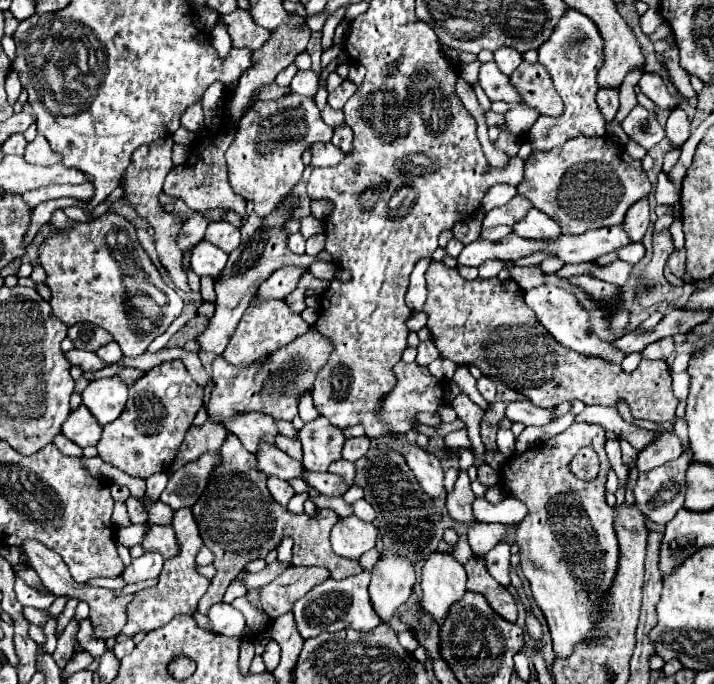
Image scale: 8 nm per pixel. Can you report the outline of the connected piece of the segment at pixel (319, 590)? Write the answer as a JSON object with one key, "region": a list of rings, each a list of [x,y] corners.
{"region":[[[361,572],[345,580],[327,578],[323,584],[311,588],[301,600],[297,600],[293,606],[293,616],[303,640],[319,636],[321,632],[337,632],[345,628],[353,628],[361,632],[369,632],[377,628],[381,624],[381,618],[377,616],[377,612],[373,612],[373,606],[369,600],[369,592],[367,592],[369,578],[371,578],[371,572]]]}

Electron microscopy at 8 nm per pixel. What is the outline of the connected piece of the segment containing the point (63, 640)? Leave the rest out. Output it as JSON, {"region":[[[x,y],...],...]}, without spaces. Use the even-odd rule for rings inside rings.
{"region":[[[69,622],[69,626],[65,628],[65,632],[63,632],[61,638],[59,638],[57,650],[53,652],[53,660],[57,662],[59,668],[65,668],[65,664],[71,660],[75,636],[77,636],[77,624],[75,624],[75,622]]]}

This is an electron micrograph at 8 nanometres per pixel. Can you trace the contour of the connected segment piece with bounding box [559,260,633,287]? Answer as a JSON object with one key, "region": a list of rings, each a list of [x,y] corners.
{"region":[[[615,260],[609,266],[593,266],[589,262],[583,262],[583,264],[575,264],[575,266],[573,264],[563,266],[563,270],[559,270],[559,276],[571,278],[571,276],[577,276],[577,274],[591,274],[595,278],[601,278],[605,282],[611,282],[611,284],[621,287],[627,282],[627,276],[629,276],[631,270],[633,270],[633,266],[623,262],[623,260]]]}

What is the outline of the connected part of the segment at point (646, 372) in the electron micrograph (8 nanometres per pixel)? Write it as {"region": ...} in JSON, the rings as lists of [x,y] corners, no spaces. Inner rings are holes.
{"region":[[[431,262],[425,278],[429,290],[425,304],[425,314],[428,316],[427,328],[443,358],[457,362],[459,366],[475,364],[483,376],[501,380],[503,384],[521,392],[541,408],[555,408],[565,400],[581,400],[585,404],[601,404],[601,406],[615,406],[617,402],[625,400],[635,418],[651,422],[675,420],[677,398],[673,396],[671,376],[667,374],[667,364],[663,360],[643,358],[639,368],[627,374],[619,364],[611,364],[595,356],[585,356],[573,352],[571,348],[565,348],[563,344],[557,344],[557,340],[553,340],[553,336],[549,336],[549,332],[545,332],[545,328],[539,324],[535,312],[525,304],[521,288],[513,280],[509,282],[501,282],[499,278],[465,280],[459,276],[457,268],[447,268],[443,262]],[[549,368],[555,368],[551,380],[549,380]]]}

